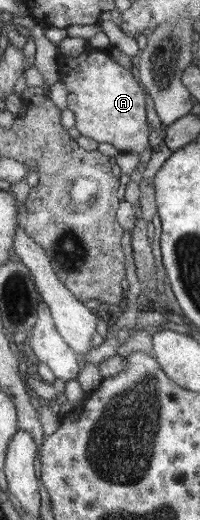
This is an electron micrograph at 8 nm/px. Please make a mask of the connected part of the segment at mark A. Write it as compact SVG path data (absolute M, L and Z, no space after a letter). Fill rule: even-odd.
M85 48L77 57L59 61L59 73L67 92L66 107L74 115L74 127L81 137L93 139L97 144L108 143L118 153L141 154L151 149L147 140L145 120L145 93L142 87L119 67L105 50Z

